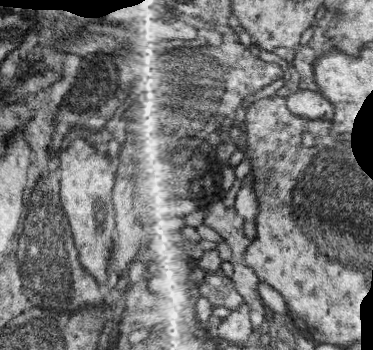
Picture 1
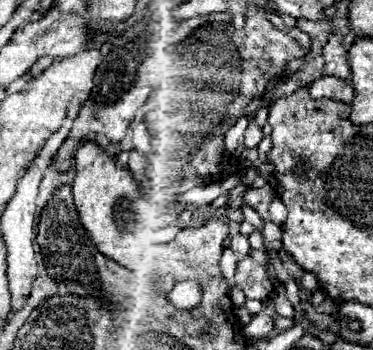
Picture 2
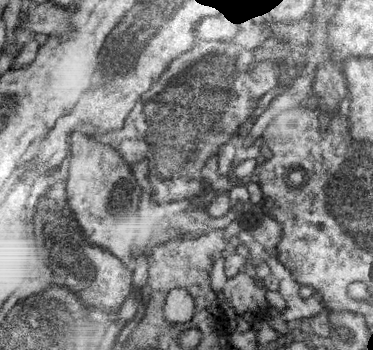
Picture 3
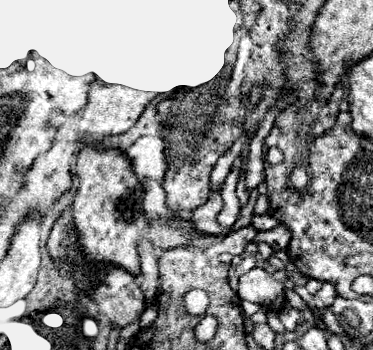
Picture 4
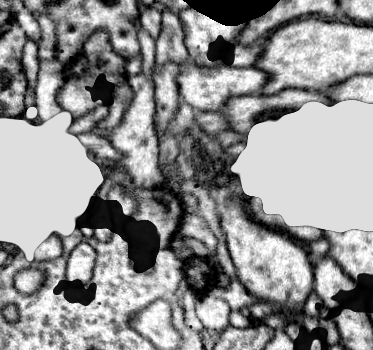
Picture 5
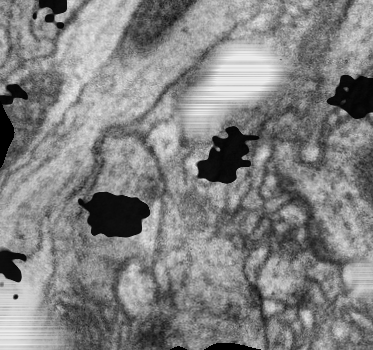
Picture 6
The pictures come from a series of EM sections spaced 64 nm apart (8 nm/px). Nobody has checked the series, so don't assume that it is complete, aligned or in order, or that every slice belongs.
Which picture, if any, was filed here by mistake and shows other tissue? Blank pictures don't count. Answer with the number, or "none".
5

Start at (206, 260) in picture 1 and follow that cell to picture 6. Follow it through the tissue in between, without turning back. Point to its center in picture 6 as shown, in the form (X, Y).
(257, 257)

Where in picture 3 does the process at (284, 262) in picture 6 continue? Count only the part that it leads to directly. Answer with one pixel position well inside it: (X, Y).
(241, 291)

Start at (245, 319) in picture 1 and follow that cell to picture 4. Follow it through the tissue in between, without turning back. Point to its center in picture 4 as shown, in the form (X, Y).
(263, 334)

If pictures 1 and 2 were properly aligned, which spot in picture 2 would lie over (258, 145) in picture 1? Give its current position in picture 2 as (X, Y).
(281, 133)

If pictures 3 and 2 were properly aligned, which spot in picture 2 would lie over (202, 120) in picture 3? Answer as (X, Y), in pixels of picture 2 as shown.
(207, 107)

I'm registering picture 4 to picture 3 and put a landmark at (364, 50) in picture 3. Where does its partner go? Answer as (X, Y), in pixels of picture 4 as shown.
(358, 48)

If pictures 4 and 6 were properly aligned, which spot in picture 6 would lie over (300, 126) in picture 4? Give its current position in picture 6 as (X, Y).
(316, 112)

